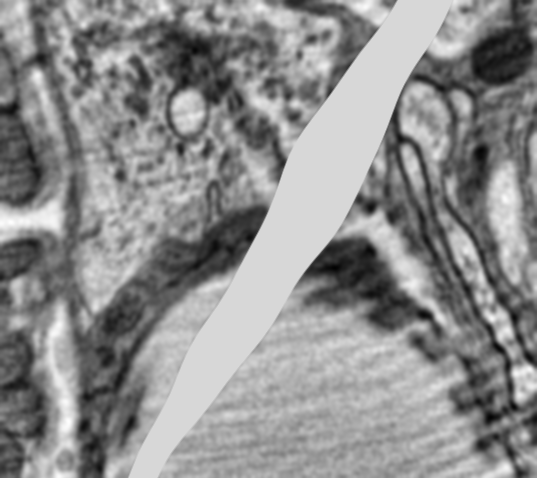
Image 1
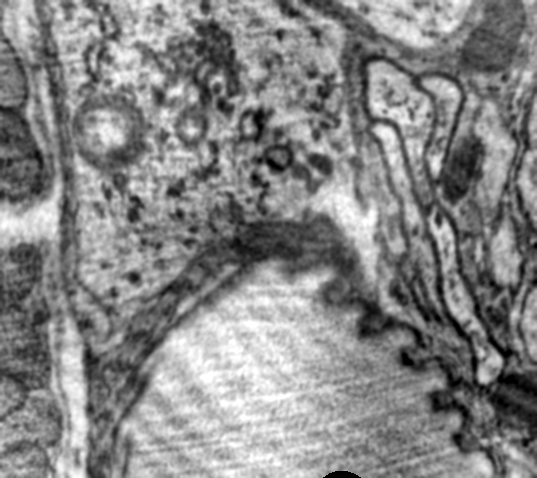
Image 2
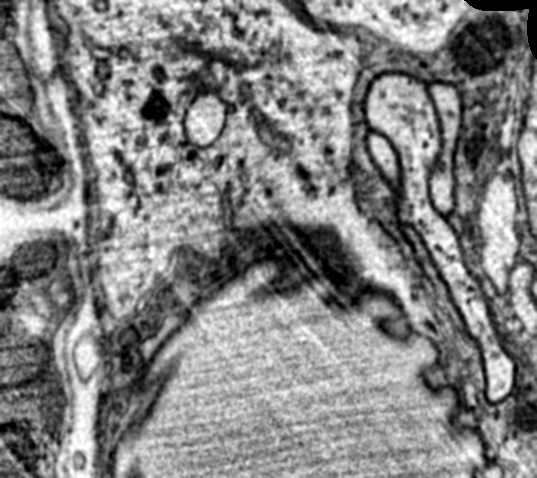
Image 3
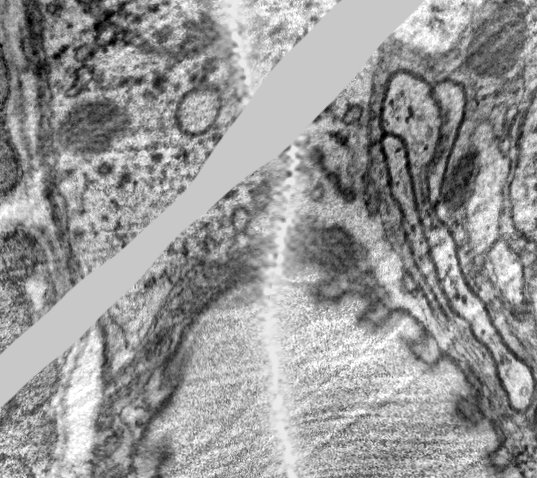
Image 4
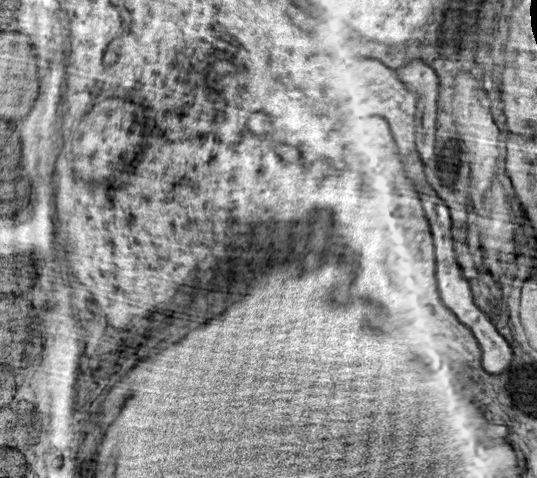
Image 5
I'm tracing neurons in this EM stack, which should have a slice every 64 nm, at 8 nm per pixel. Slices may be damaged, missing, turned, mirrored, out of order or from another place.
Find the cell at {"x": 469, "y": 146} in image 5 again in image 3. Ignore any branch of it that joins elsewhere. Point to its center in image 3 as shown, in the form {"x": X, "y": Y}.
{"x": 497, "y": 217}

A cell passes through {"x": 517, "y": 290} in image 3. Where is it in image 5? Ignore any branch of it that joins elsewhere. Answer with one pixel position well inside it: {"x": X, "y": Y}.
{"x": 495, "y": 225}

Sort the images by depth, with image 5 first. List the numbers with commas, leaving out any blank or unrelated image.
5, 2, 4, 1, 3

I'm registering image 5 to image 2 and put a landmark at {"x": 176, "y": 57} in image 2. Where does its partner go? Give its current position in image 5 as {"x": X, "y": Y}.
{"x": 190, "y": 55}

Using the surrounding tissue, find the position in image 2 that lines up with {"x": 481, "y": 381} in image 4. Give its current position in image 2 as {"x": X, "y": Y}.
{"x": 456, "y": 368}

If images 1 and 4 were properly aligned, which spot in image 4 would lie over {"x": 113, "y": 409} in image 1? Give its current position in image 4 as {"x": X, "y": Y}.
{"x": 144, "y": 443}

